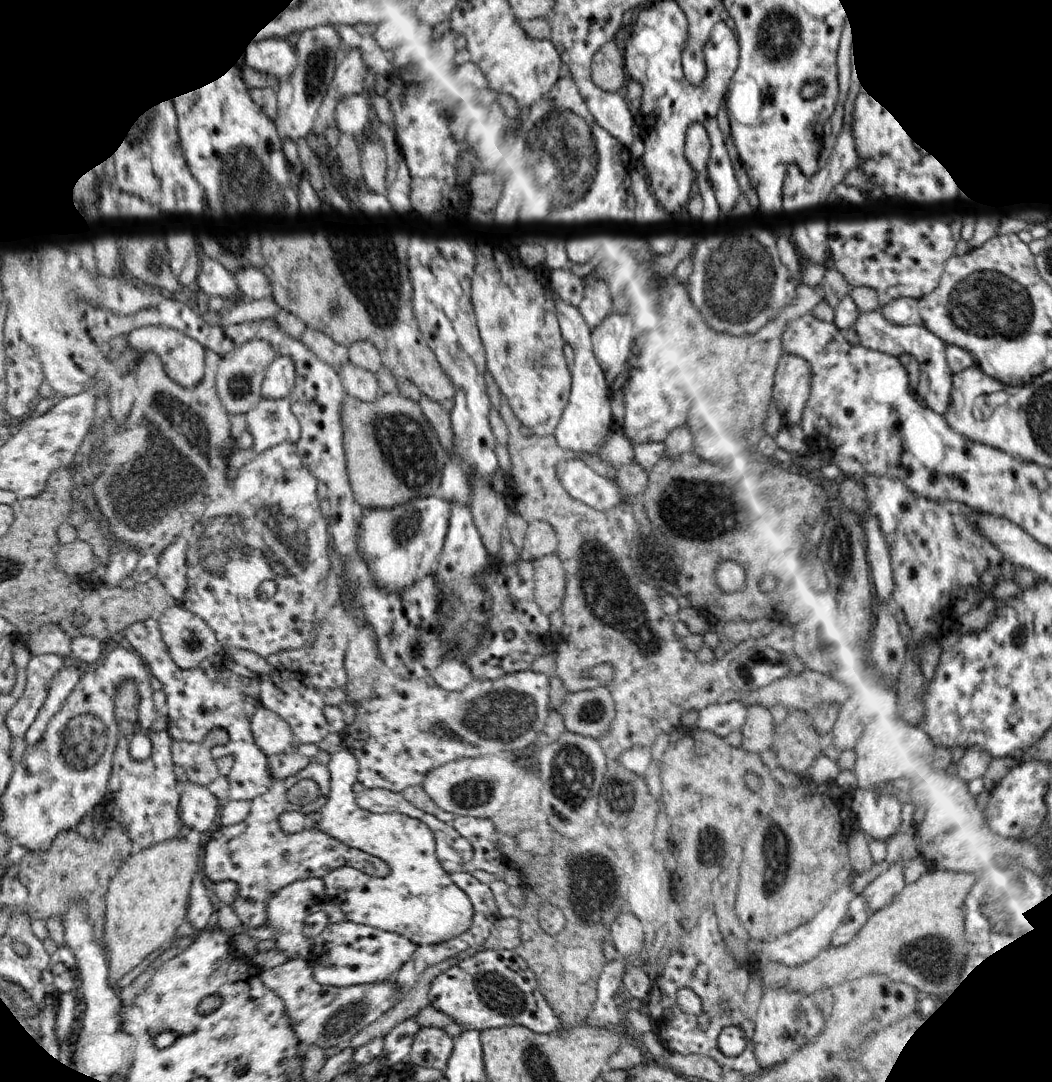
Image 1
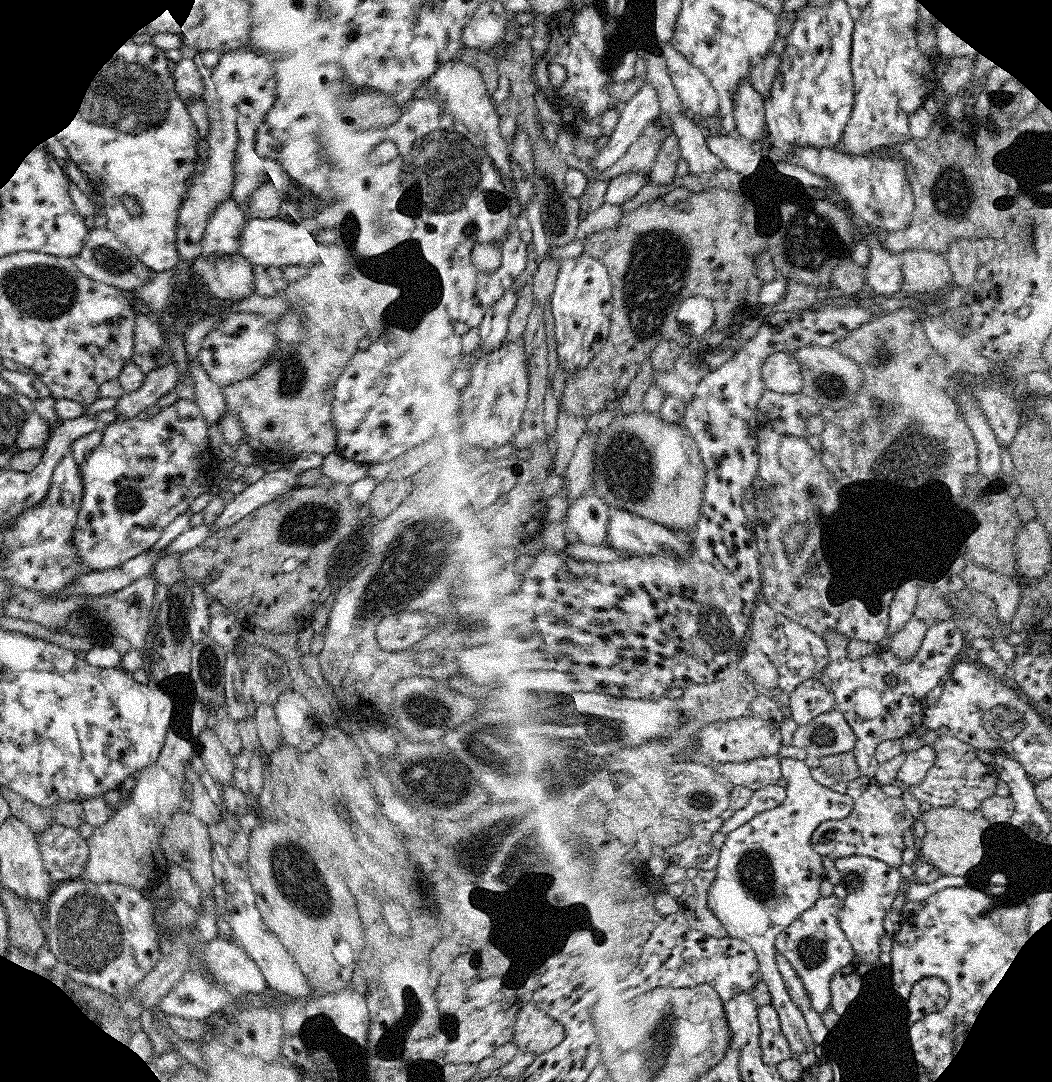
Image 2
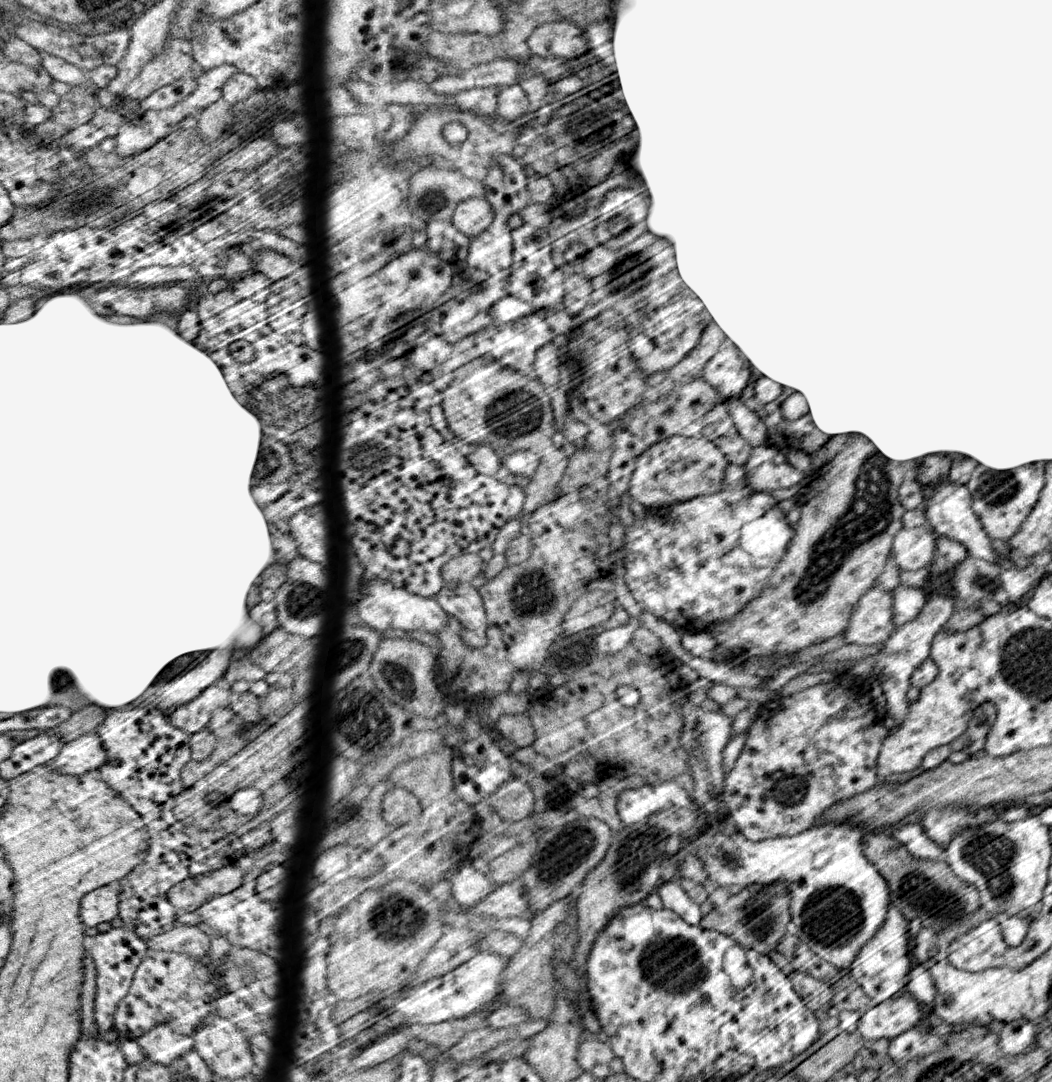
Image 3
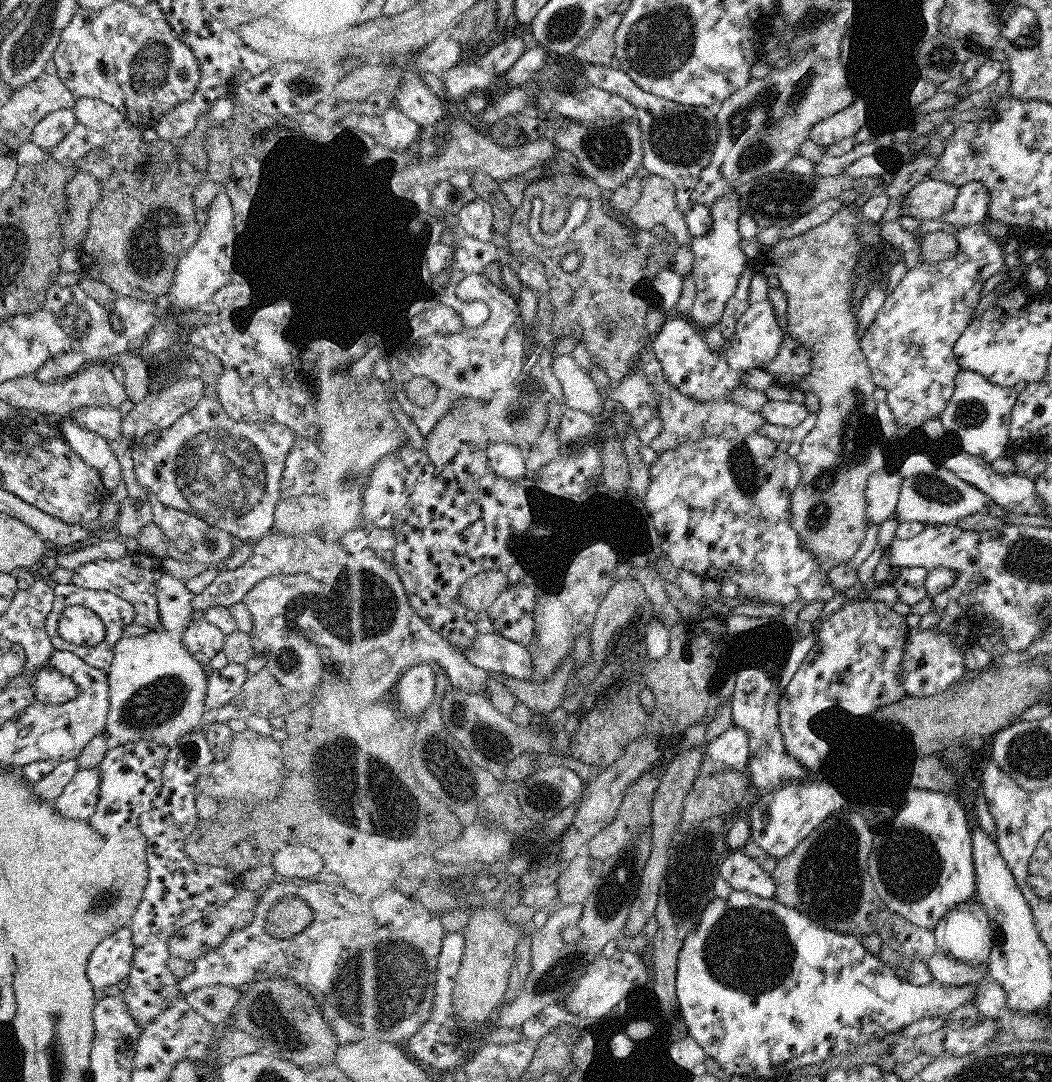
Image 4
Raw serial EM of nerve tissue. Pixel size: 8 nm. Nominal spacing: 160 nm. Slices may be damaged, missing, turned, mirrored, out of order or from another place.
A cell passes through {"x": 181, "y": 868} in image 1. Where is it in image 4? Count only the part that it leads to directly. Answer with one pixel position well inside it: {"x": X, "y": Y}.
{"x": 3, "y": 543}

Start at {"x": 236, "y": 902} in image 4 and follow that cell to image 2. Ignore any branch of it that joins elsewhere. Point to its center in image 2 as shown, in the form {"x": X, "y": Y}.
{"x": 533, "y": 1033}

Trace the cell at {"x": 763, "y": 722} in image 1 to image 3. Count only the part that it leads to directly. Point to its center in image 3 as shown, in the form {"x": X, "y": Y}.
{"x": 514, "y": 801}

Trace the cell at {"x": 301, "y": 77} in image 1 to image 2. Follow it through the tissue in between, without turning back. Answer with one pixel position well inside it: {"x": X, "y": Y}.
{"x": 747, "y": 110}

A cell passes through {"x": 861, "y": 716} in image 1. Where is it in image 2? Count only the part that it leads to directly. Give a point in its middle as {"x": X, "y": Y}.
{"x": 217, "y": 763}

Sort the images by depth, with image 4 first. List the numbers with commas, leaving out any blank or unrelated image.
4, 3, 2, 1

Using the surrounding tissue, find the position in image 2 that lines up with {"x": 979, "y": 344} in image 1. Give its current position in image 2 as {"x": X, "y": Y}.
{"x": 22, "y": 457}

